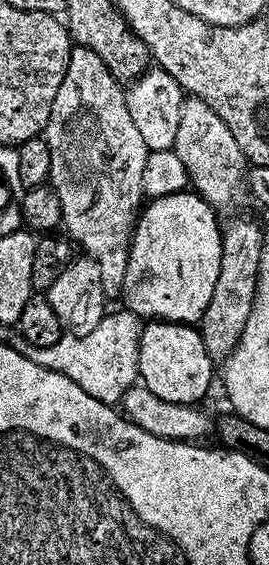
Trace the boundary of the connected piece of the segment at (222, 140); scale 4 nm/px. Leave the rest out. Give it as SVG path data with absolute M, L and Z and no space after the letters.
M190 97L181 107L179 132L175 136L172 151L176 153L189 173L192 189L201 195L203 201L211 204L218 215L236 215L245 205L250 204L247 163L243 148L239 148L231 128L207 108L198 98Z

